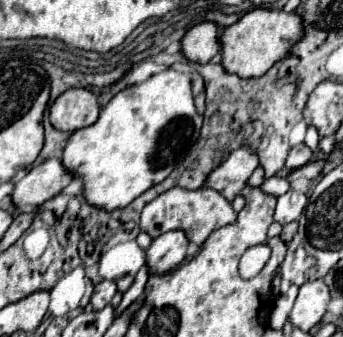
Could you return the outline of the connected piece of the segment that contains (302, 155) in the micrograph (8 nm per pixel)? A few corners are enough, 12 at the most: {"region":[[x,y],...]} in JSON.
{"region":[[306,144],[290,150],[288,170],[308,164],[314,158]]}

